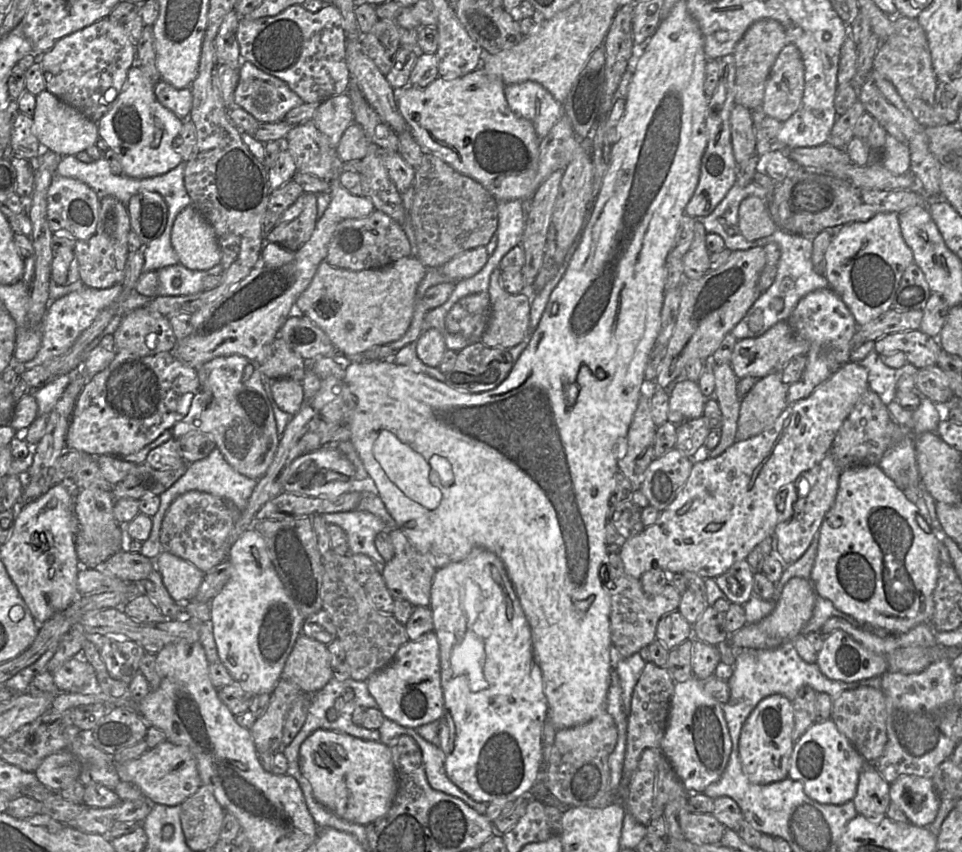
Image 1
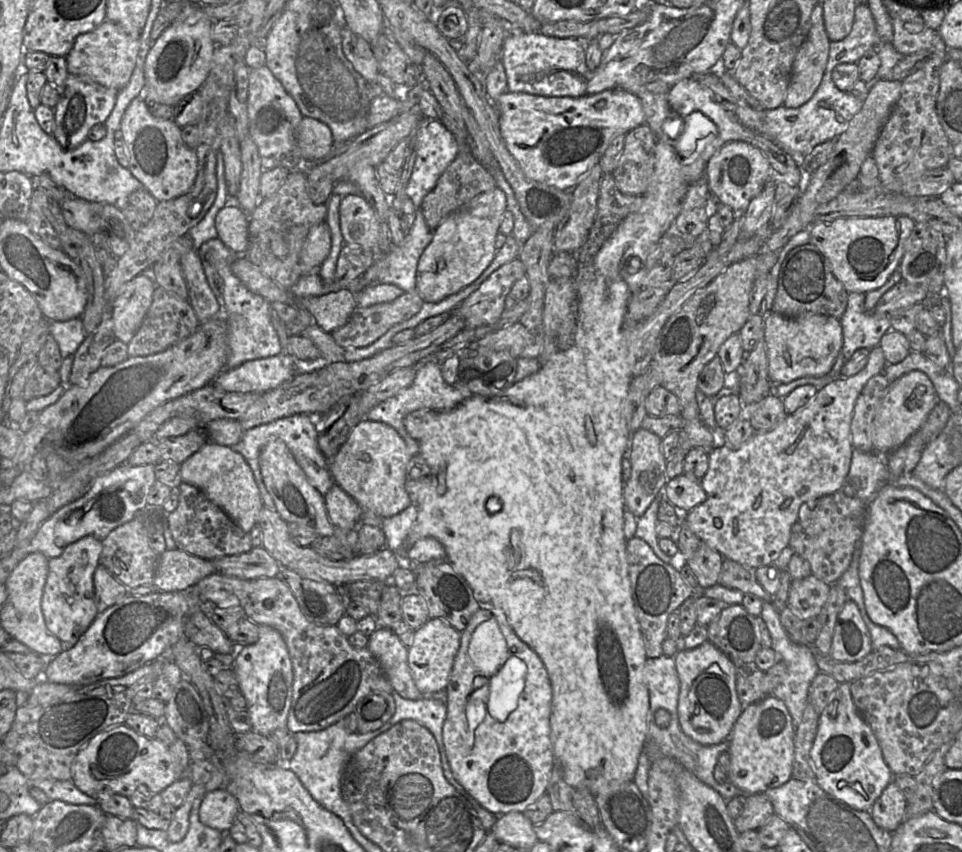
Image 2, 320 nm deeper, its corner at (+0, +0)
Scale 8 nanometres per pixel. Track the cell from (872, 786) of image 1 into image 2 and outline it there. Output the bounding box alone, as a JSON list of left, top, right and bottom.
[870,780,907,833]

